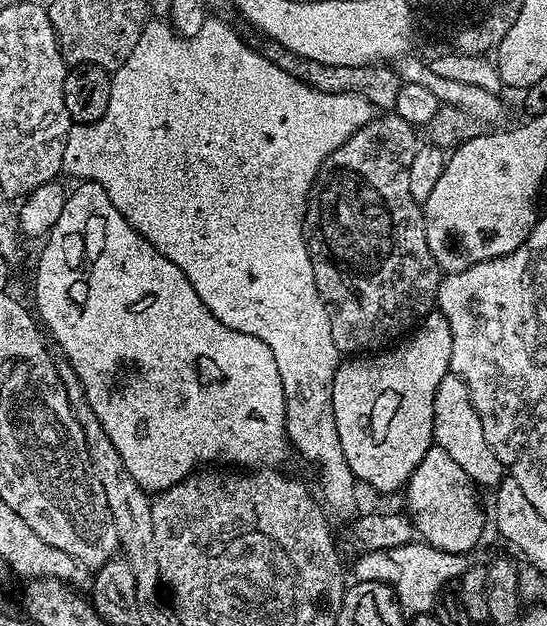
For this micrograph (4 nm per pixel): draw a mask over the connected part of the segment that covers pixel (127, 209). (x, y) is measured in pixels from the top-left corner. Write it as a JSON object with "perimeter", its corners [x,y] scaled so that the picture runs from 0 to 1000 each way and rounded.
{"perimeter":[[[386,26],[377,30],[373,42],[367,45],[358,56],[349,61],[324,58],[322,51],[303,34],[283,35],[283,32],[271,34],[269,42],[258,51],[258,64],[250,64],[249,73],[243,75],[243,83],[236,88],[236,96],[229,96],[229,102],[218,107],[216,112],[208,113],[203,126],[203,152],[199,153],[199,173],[192,179],[192,185],[185,185],[185,192],[176,195],[146,195],[132,200],[126,217],[119,224],[119,249],[115,251],[115,272],[121,276],[139,278],[139,286],[144,288],[170,288],[177,294],[185,294],[185,300],[192,300],[192,307],[199,313],[199,319],[207,319],[207,326],[221,339],[221,345],[229,345],[229,351],[239,363],[249,367],[254,374],[260,374],[261,382],[267,383],[287,403],[294,403],[294,409],[302,409],[309,415],[316,415],[316,422],[324,422],[324,428],[331,428],[331,435],[338,435],[338,441],[346,447],[346,454],[353,454],[353,460],[360,466],[360,473],[367,473],[367,479],[375,486],[375,492],[382,492],[389,498],[389,505],[397,505],[397,511],[404,511],[404,518],[411,518],[419,524],[426,524],[433,530],[448,530],[450,534],[461,534],[470,537],[477,543],[484,543],[484,550],[492,550],[492,556],[499,562],[499,569],[506,575],[506,594],[514,594],[514,613],[521,620],[521,658],[525,660],[525,696],[532,703],[534,714],[541,720],[547,719],[570,738],[572,743],[583,749],[583,783],[581,788],[587,791],[589,800],[594,804],[596,813],[603,816],[607,823],[612,821],[634,821],[649,808],[649,776],[653,778],[653,765],[649,757],[638,748],[638,741],[631,735],[631,722],[623,722],[623,696],[616,696],[616,671],[609,671],[609,601],[612,591],[620,585],[623,577],[623,567],[616,550],[609,550],[609,524],[605,522],[605,497],[598,492],[598,484],[592,482],[590,476],[583,470],[580,460],[580,447],[572,447],[572,422],[565,415],[565,403],[561,401],[561,383],[554,377],[554,342],[561,337],[561,319],[569,313],[569,302],[576,292],[576,284],[583,278],[587,262],[603,249],[611,240],[623,236],[623,230],[631,230],[631,224],[638,224],[638,217],[645,217],[645,211],[620,211],[612,214],[612,220],[605,214],[598,217],[587,217],[587,214],[565,214],[565,211],[583,211],[583,208],[612,208],[612,204],[623,204],[623,201],[634,201],[634,198],[662,198],[676,195],[682,187],[682,176],[649,176],[649,179],[638,179],[638,182],[627,182],[627,185],[616,185],[616,188],[605,188],[605,192],[576,192],[565,198],[565,204],[532,204],[532,208],[561,208],[561,214],[517,214],[517,208],[488,208],[488,201],[503,201],[503,188],[521,188],[521,179],[532,179],[532,173],[539,169],[539,182],[543,182],[543,173],[554,173],[554,176],[569,176],[569,173],[598,173],[605,166],[616,166],[616,163],[627,163],[634,160],[634,150],[603,150],[601,147],[587,147],[578,144],[576,139],[563,136],[554,131],[548,125],[539,125],[537,120],[514,110],[503,97],[488,93],[481,83],[473,80],[466,81],[463,75],[450,73],[448,69],[437,62],[437,54],[430,48],[422,48],[422,42],[415,35],[406,35],[406,27]]]}

